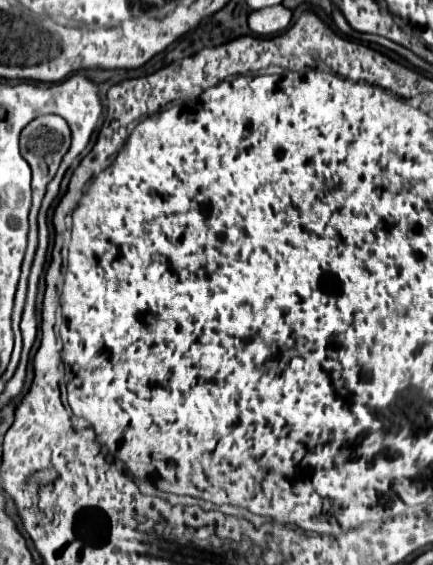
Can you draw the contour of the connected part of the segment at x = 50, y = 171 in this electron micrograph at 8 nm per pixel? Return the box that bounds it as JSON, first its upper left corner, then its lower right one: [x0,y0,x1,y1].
[21,115,71,217]

